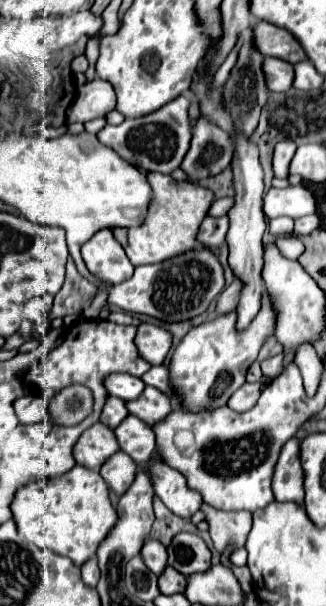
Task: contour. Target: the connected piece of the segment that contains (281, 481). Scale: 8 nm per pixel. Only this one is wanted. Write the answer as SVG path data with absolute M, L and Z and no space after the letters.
M292 437L280 453L274 481L272 481L276 501L296 501L304 503L304 469L300 465L300 439Z

